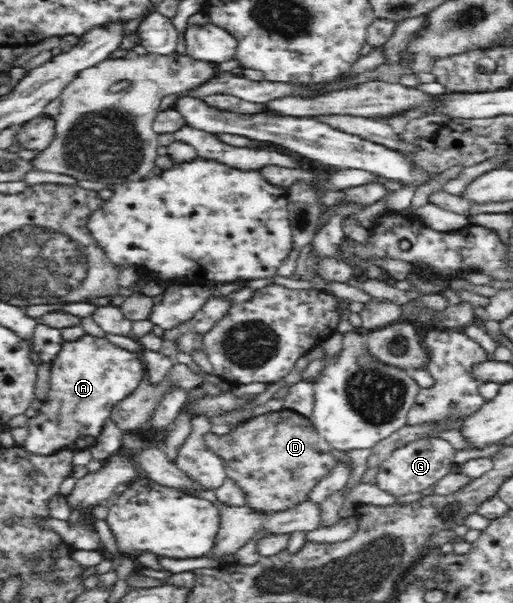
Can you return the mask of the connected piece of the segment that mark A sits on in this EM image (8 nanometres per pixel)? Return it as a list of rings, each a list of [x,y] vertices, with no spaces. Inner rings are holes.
[[[86,334],[79,342],[65,342],[62,351],[57,354],[57,357],[51,363],[50,389],[48,390],[47,398],[42,402],[42,408],[40,408],[38,416],[36,416],[36,418],[28,419],[28,425],[25,426],[28,430],[28,435],[22,447],[29,452],[29,454],[36,454],[39,456],[51,456],[55,452],[64,448],[72,451],[90,448],[96,442],[98,435],[102,432],[107,420],[111,416],[111,411],[117,406],[117,403],[124,400],[127,396],[130,396],[130,394],[132,394],[132,392],[134,392],[134,390],[140,386],[142,380],[144,380],[144,367],[145,361],[140,360],[138,353],[129,352],[128,350],[114,346],[114,344],[111,344],[104,337],[97,338]]]

